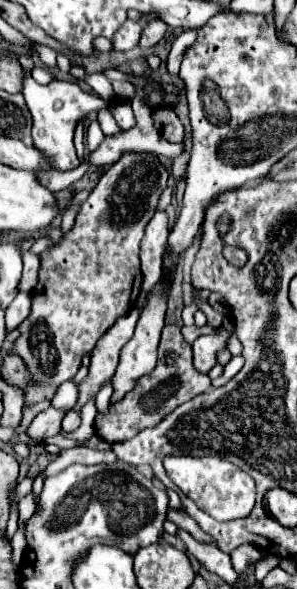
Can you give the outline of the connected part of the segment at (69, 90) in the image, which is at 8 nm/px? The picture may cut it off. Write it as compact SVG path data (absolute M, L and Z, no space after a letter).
M29 71L25 77L23 95L25 95L27 107L33 115L33 147L39 149L47 157L51 169L55 169L55 171L71 171L71 169L79 167L81 161L77 159L75 145L73 145L75 127L87 117L89 111L103 109L103 107L107 107L107 103L101 97L85 93L77 83L71 83L71 81L55 79L55 83L39 85L31 79Z

